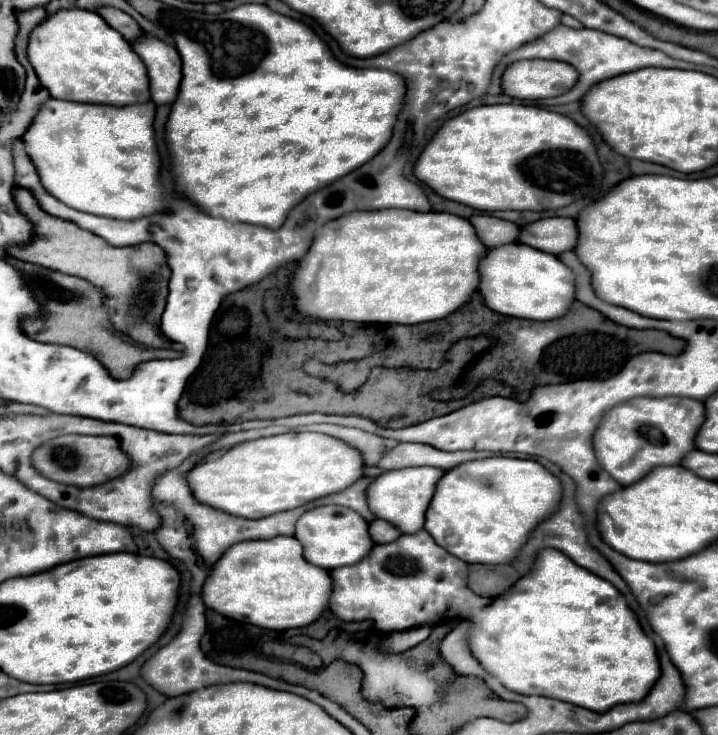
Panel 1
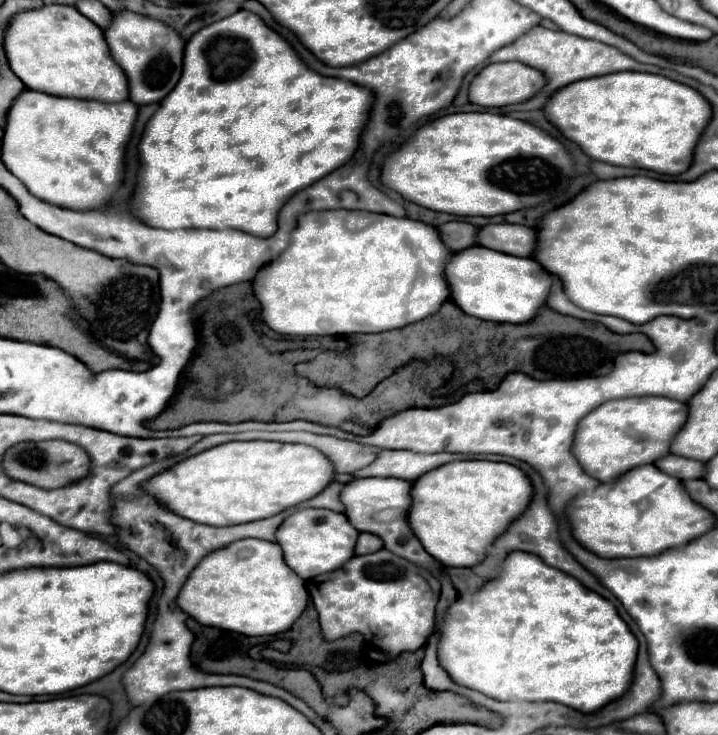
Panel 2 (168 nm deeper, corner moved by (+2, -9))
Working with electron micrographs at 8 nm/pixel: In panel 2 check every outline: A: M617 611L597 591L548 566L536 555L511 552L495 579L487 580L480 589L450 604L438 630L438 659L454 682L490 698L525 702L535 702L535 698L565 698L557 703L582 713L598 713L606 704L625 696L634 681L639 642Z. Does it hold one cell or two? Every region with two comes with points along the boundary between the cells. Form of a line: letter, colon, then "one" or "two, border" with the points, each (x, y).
A: one

